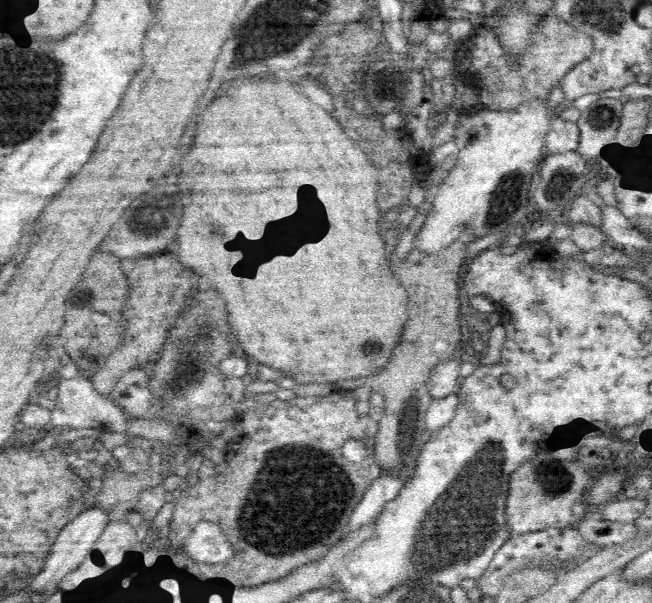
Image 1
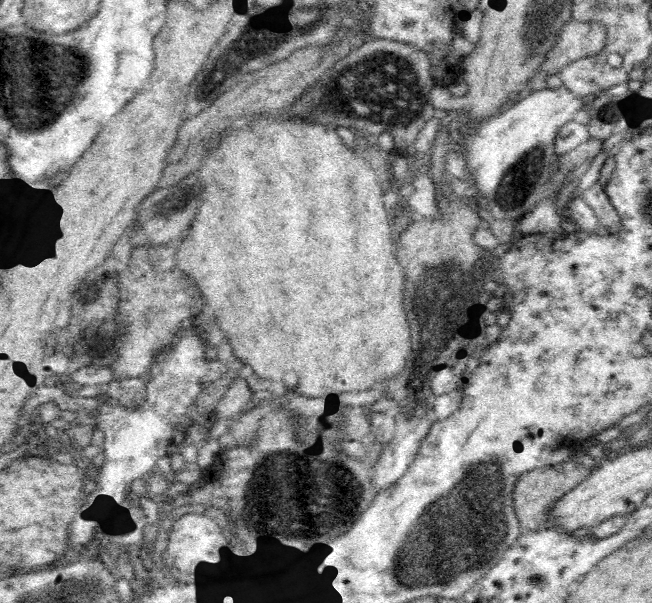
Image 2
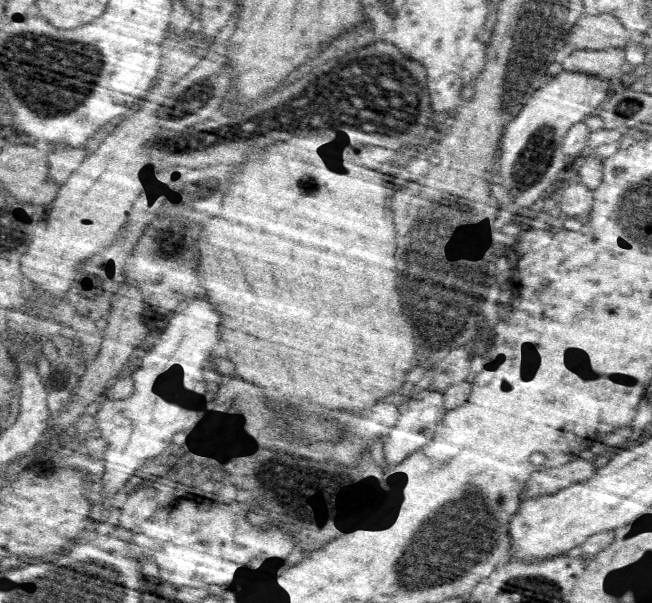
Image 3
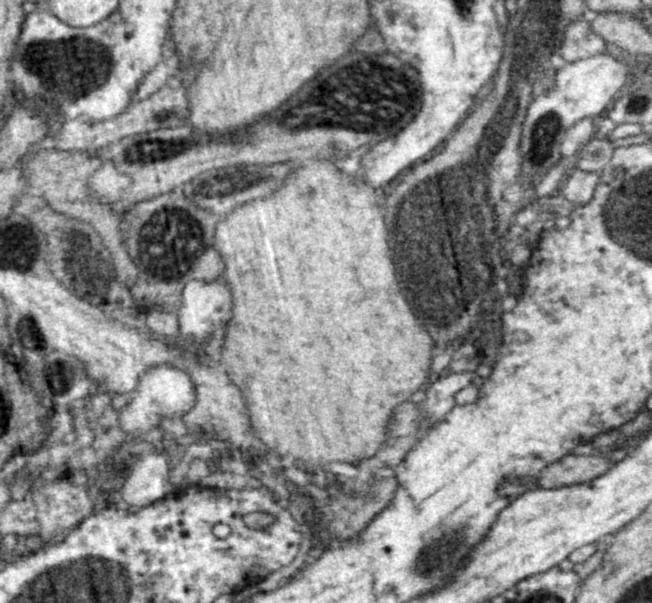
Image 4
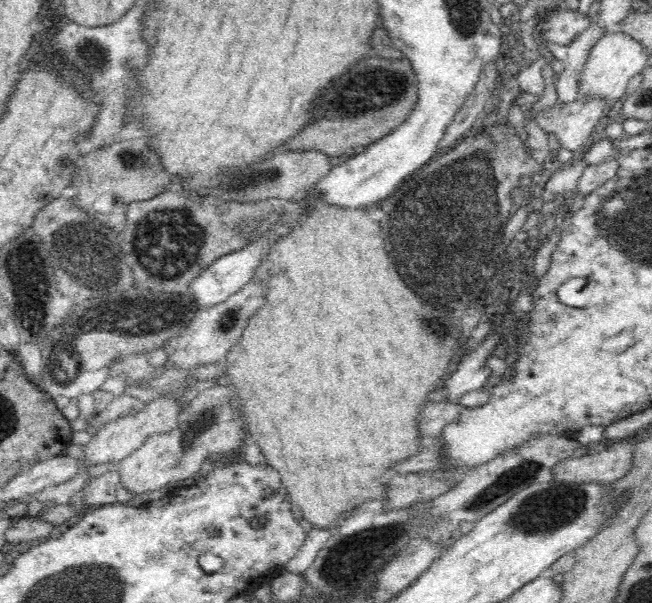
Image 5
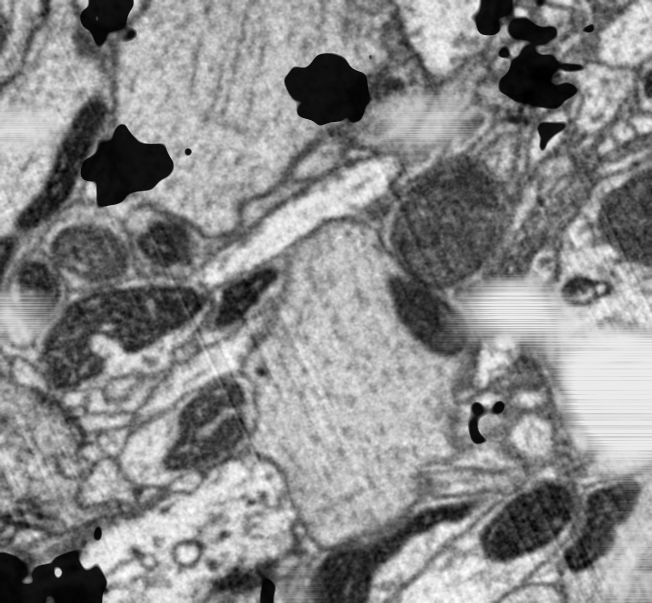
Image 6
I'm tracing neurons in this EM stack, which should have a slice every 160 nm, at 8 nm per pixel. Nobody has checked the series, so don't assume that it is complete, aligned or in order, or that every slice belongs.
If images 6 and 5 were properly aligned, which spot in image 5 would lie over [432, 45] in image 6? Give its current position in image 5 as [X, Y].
[432, 45]

